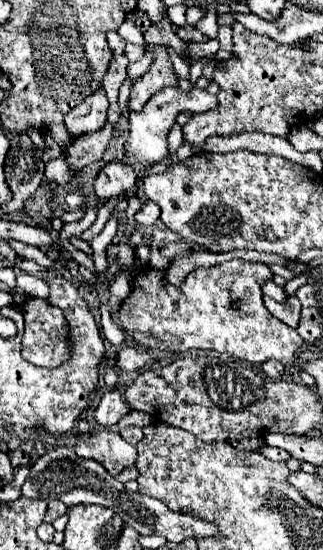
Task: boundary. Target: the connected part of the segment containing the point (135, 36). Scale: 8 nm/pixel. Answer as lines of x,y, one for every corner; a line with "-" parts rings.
127,20
127,22
123,22
121,24
121,28
117,30
119,32
119,36
123,38
123,40
127,40
127,42
131,42
131,44
137,44
137,46
143,46
145,44
145,40
143,40
143,34

